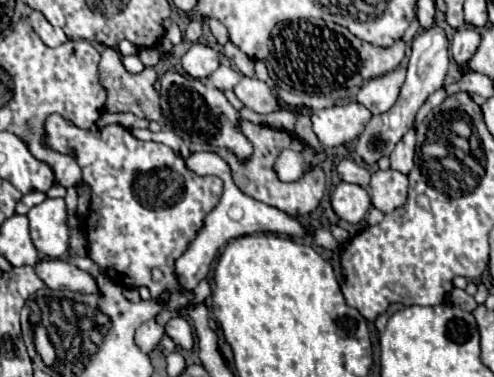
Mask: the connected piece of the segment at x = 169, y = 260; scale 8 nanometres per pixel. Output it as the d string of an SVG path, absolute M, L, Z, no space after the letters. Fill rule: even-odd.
M64 118L46 120L46 142L50 148L60 148L60 152L78 152L78 166L82 168L82 182L90 186L90 214L88 230L84 230L88 240L88 256L100 266L122 288L140 288L146 286L152 298L158 298L164 290L172 290L168 302L170 310L182 308L192 294L178 294L174 280L174 260L188 248L196 232L202 226L204 216L218 204L222 196L222 182L216 176L198 176L190 172L184 160L172 152L172 148L158 142L142 142L122 124L108 124L102 130L82 130L74 124L68 124ZM152 268L160 268L164 278L154 282Z

